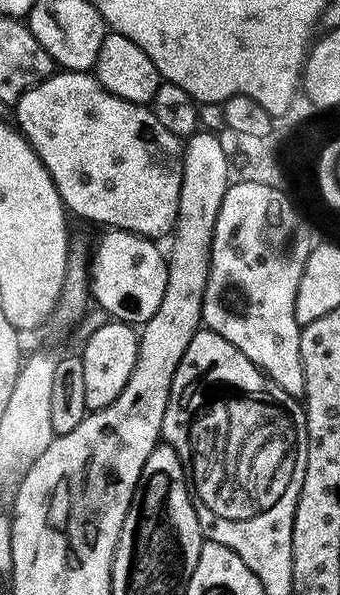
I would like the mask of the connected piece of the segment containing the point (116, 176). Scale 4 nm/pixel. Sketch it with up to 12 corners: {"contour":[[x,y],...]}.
{"contour":[[54,72],[16,129],[66,211],[160,239],[183,142],[92,73]]}

